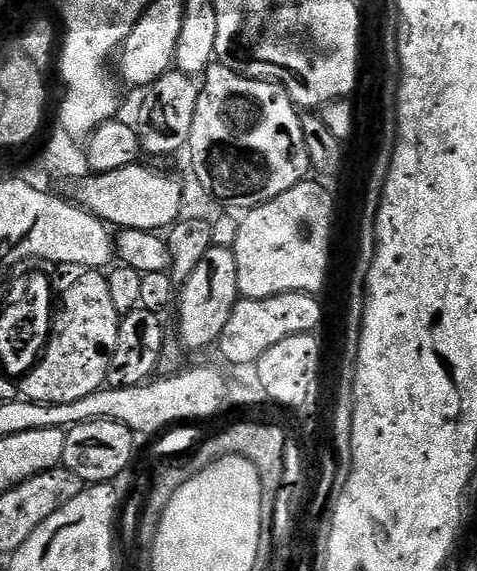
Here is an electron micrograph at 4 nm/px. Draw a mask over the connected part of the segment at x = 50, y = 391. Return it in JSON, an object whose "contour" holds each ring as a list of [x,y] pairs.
{"contour":[[[83,272],[79,279],[63,294],[63,303],[58,303],[53,314],[51,337],[39,359],[21,379],[21,394],[29,402],[48,402],[49,404],[69,404],[73,400],[81,400],[81,396],[89,396],[89,392],[104,389],[109,360],[113,356],[113,348],[117,348],[117,332],[120,315],[113,308],[113,300],[109,296],[107,274],[103,272]]]}

